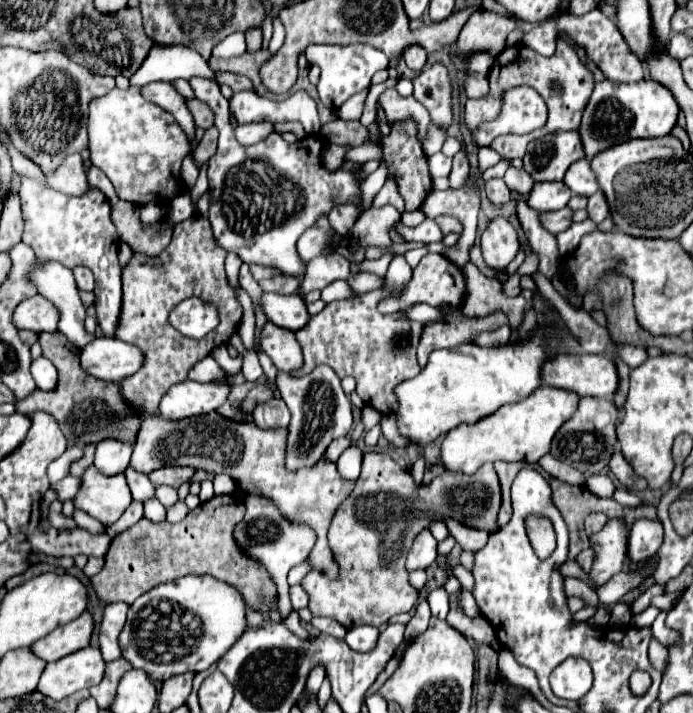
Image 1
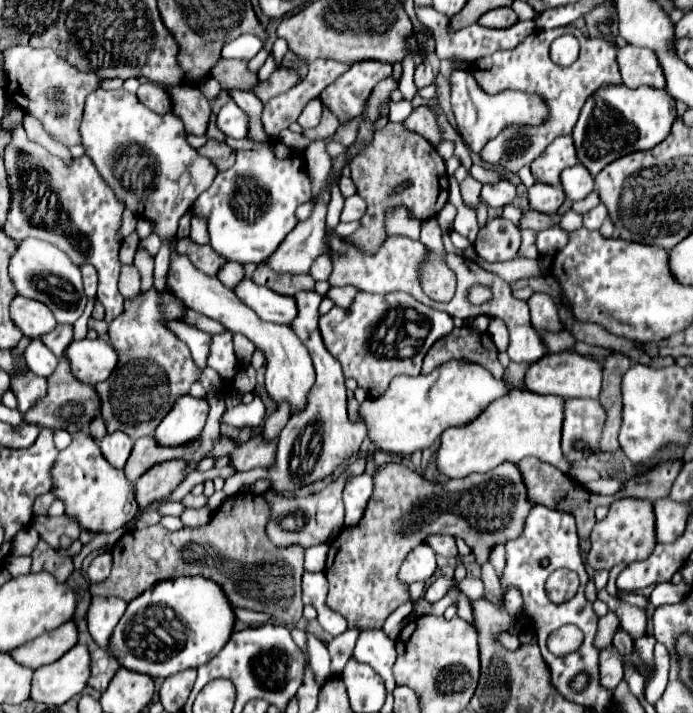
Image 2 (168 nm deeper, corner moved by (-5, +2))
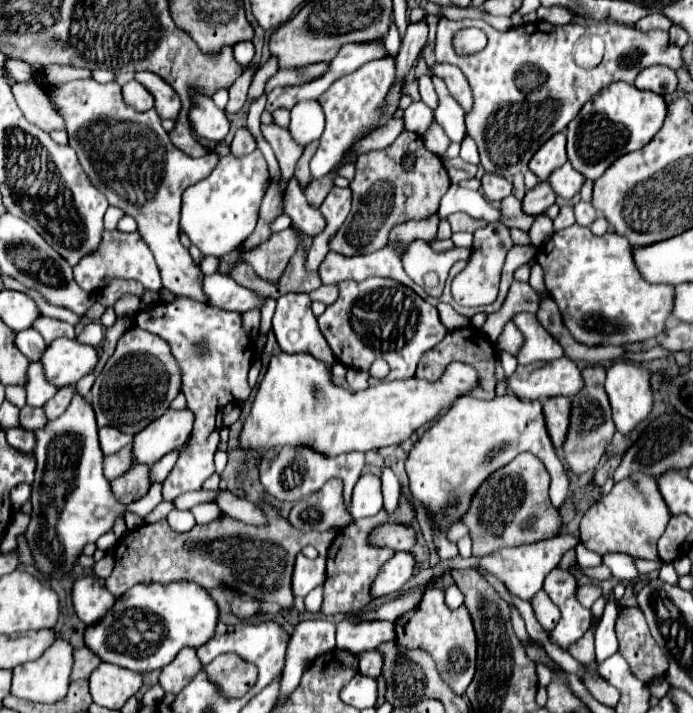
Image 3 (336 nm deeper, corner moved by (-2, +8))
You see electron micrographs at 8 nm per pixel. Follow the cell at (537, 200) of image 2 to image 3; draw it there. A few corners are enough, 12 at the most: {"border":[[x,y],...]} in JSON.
{"border":[[549,182],[527,190],[523,210],[539,216],[555,204],[557,194]]}

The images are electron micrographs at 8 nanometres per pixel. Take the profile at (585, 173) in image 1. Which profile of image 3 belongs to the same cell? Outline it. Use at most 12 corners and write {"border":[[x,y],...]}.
{"border":[[567,162],[549,176],[557,196],[569,200],[585,176]]}

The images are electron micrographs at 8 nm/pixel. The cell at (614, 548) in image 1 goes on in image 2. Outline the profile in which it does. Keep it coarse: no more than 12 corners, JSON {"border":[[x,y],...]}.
{"border":[[622,498],[590,534],[586,562],[646,560],[656,546],[650,500]]}

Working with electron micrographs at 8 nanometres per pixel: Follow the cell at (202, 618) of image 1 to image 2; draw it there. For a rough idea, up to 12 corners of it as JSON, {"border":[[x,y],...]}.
{"border":[[164,580],[110,636],[120,666],[152,678],[198,668],[236,614],[216,582]]}

